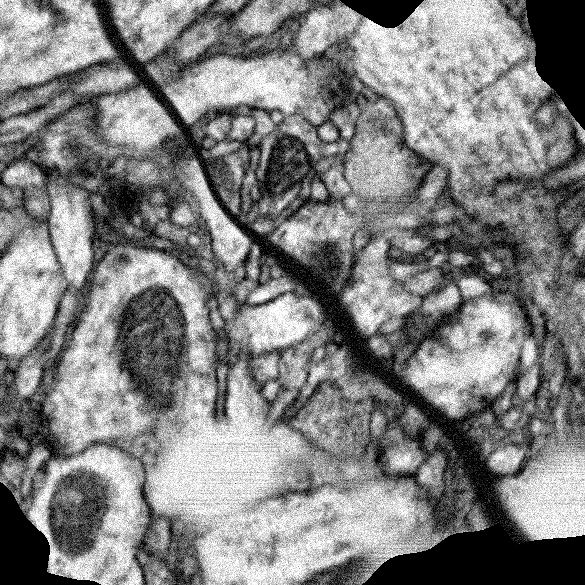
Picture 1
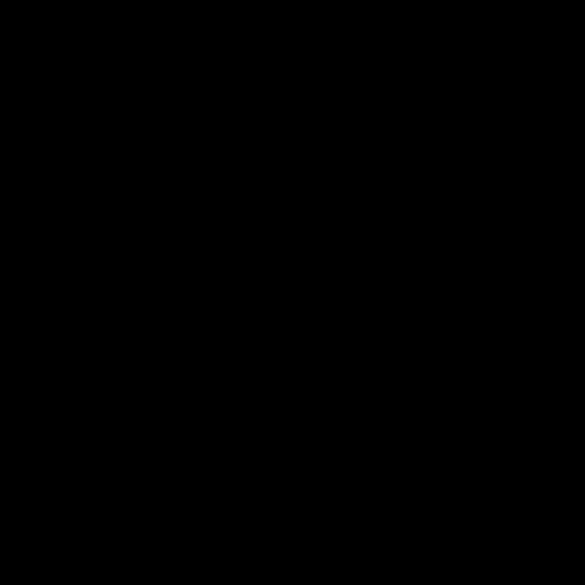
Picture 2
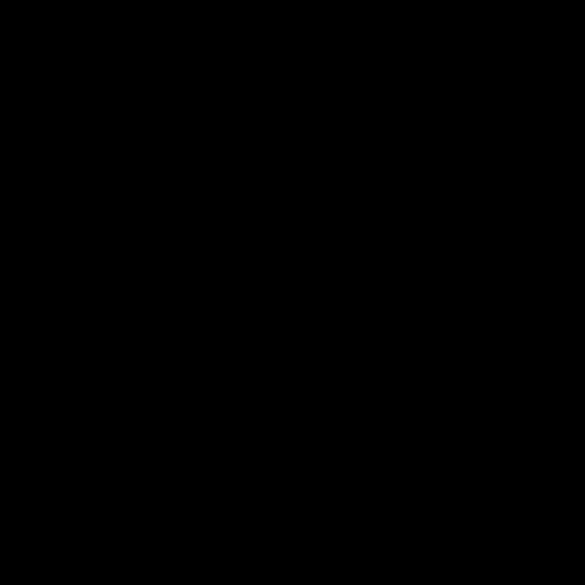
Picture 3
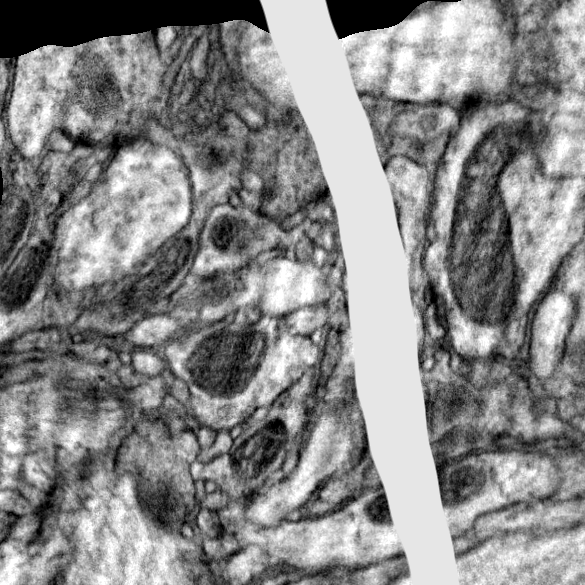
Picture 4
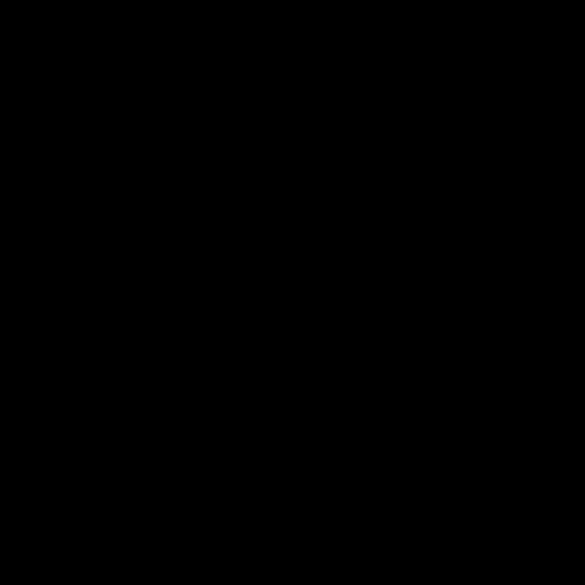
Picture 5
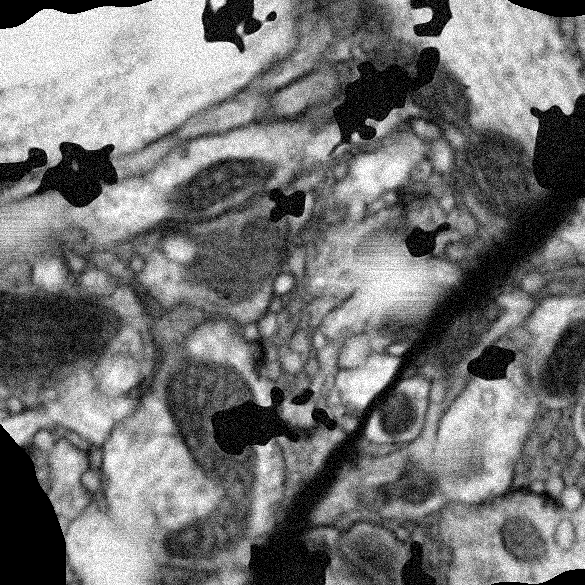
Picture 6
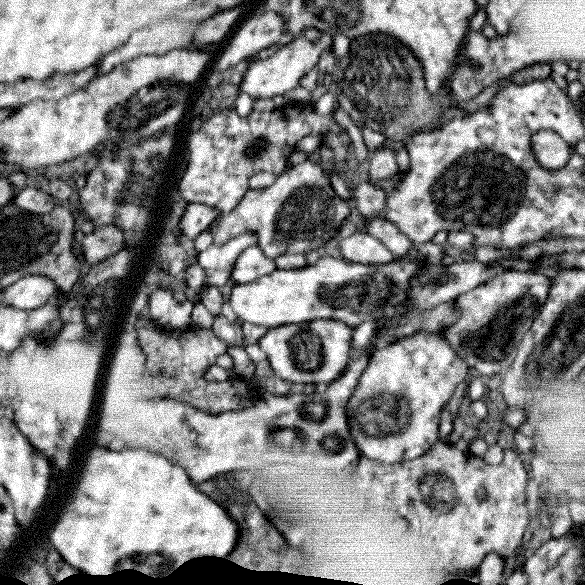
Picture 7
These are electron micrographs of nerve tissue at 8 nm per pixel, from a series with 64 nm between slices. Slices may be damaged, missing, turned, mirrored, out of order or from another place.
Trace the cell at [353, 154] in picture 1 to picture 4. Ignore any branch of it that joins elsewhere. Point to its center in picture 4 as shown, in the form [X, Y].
[166, 463]

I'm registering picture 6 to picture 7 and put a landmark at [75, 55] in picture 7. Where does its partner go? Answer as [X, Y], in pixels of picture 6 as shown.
[131, 139]

